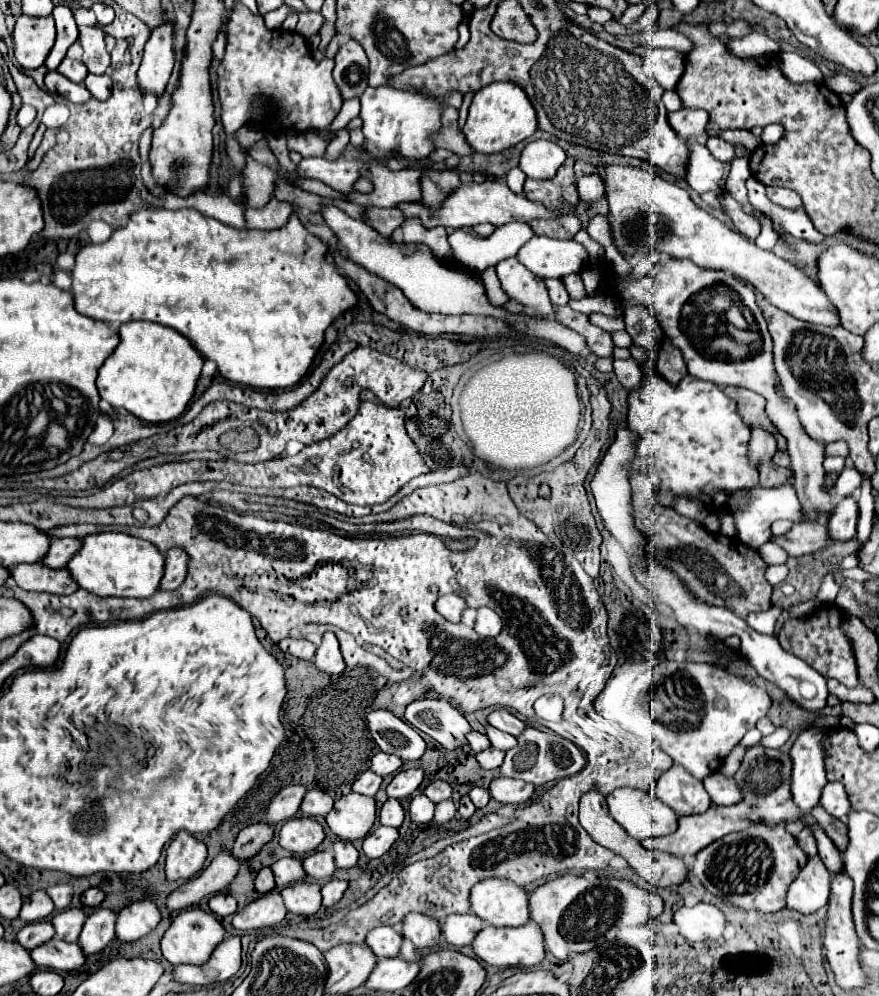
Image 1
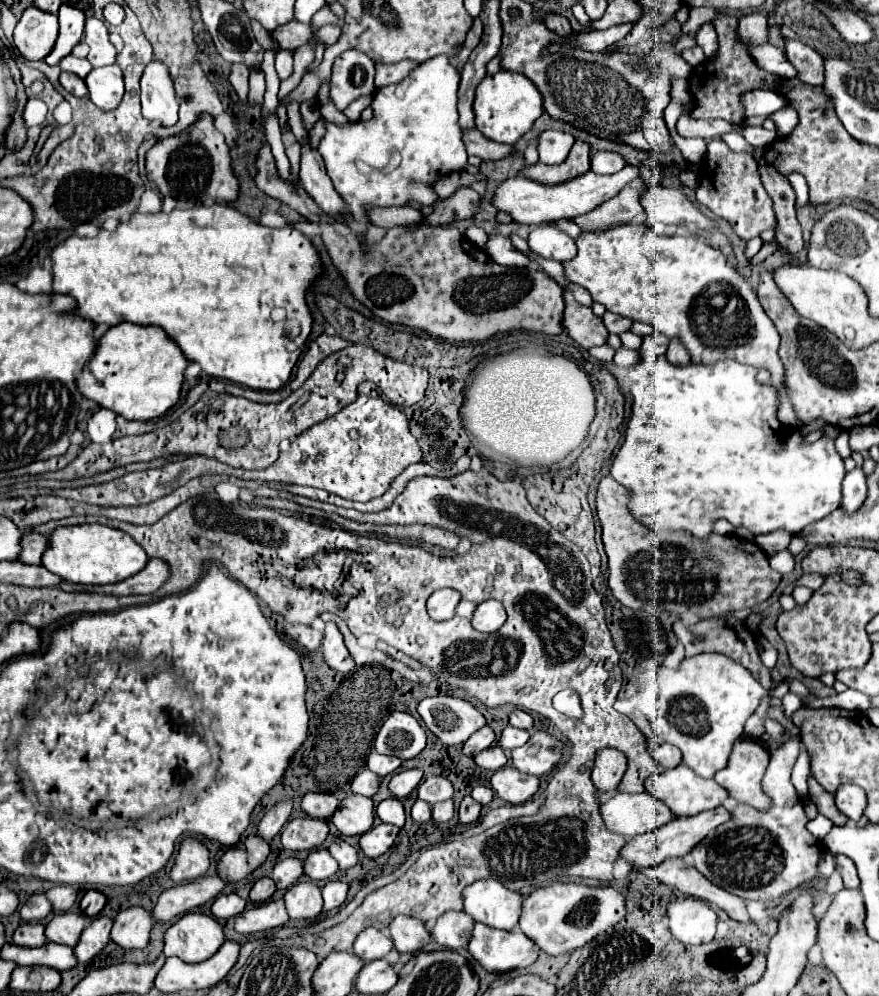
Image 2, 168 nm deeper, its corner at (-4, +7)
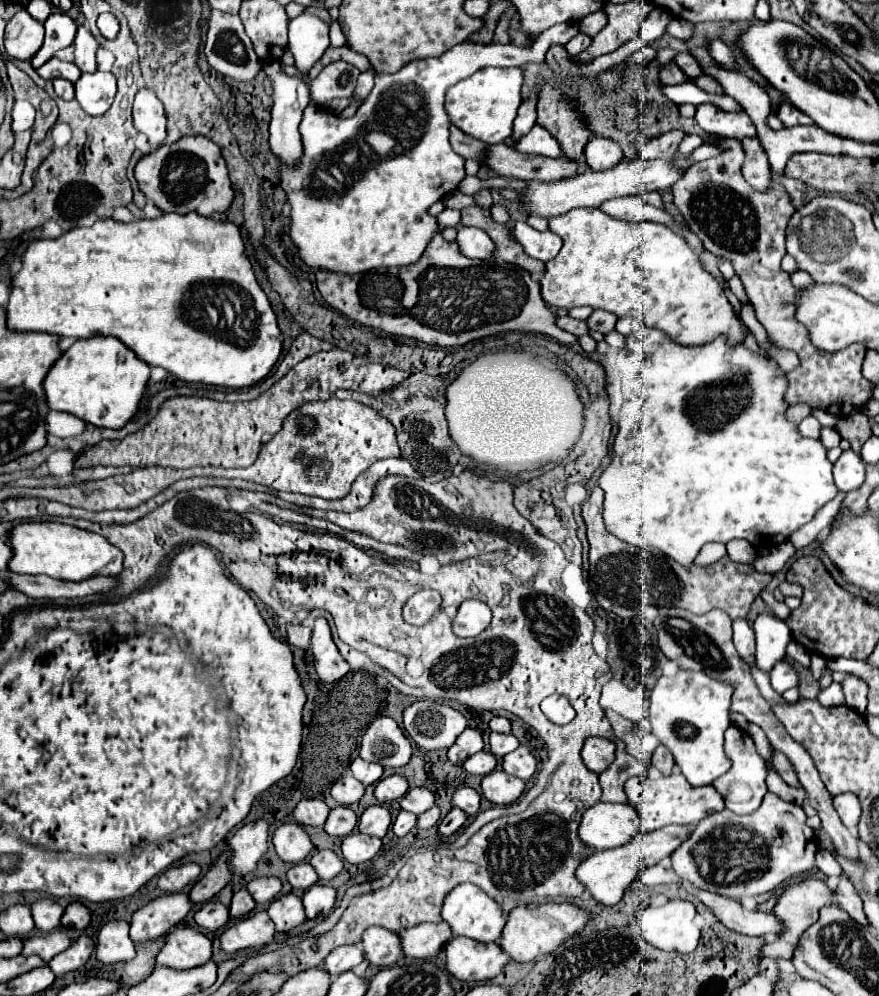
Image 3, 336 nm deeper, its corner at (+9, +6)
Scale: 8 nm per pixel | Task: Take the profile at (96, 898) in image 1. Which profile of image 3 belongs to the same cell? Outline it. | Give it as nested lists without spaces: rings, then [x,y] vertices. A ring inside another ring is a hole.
[[[71,903],[65,909],[63,917],[61,917],[61,927],[75,929],[75,931],[83,931],[89,925],[89,921],[91,921],[89,909],[85,905],[81,905],[81,903]]]

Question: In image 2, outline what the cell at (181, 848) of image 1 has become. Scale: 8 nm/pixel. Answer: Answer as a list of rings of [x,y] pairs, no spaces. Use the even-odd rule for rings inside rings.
[[[186,836],[180,840],[180,850],[176,854],[176,862],[170,870],[170,878],[180,884],[180,882],[190,882],[190,880],[196,880],[200,876],[206,874],[210,866],[210,856],[208,856],[208,848],[192,838],[192,836]]]

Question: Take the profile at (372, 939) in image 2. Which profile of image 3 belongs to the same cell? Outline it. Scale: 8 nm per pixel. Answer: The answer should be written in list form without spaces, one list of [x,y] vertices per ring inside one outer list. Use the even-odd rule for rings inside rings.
[[[343,945],[333,949],[325,961],[323,961],[323,969],[327,973],[331,973],[331,977],[337,977],[349,969],[353,969],[355,965],[359,965],[363,961],[363,951],[359,945]]]

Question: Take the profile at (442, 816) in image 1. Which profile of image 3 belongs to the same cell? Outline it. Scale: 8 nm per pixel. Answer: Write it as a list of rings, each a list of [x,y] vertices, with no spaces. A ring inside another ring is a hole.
[[[435,805],[433,809],[429,809],[427,813],[421,813],[417,817],[417,827],[419,829],[431,829],[433,825],[437,825],[437,821],[439,821],[439,807]]]

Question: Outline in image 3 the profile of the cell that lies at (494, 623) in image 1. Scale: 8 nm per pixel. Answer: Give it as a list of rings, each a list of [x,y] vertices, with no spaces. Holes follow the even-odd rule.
[[[467,599],[461,603],[453,619],[453,633],[459,637],[479,635],[489,625],[489,621],[491,621],[491,609],[479,599]]]

